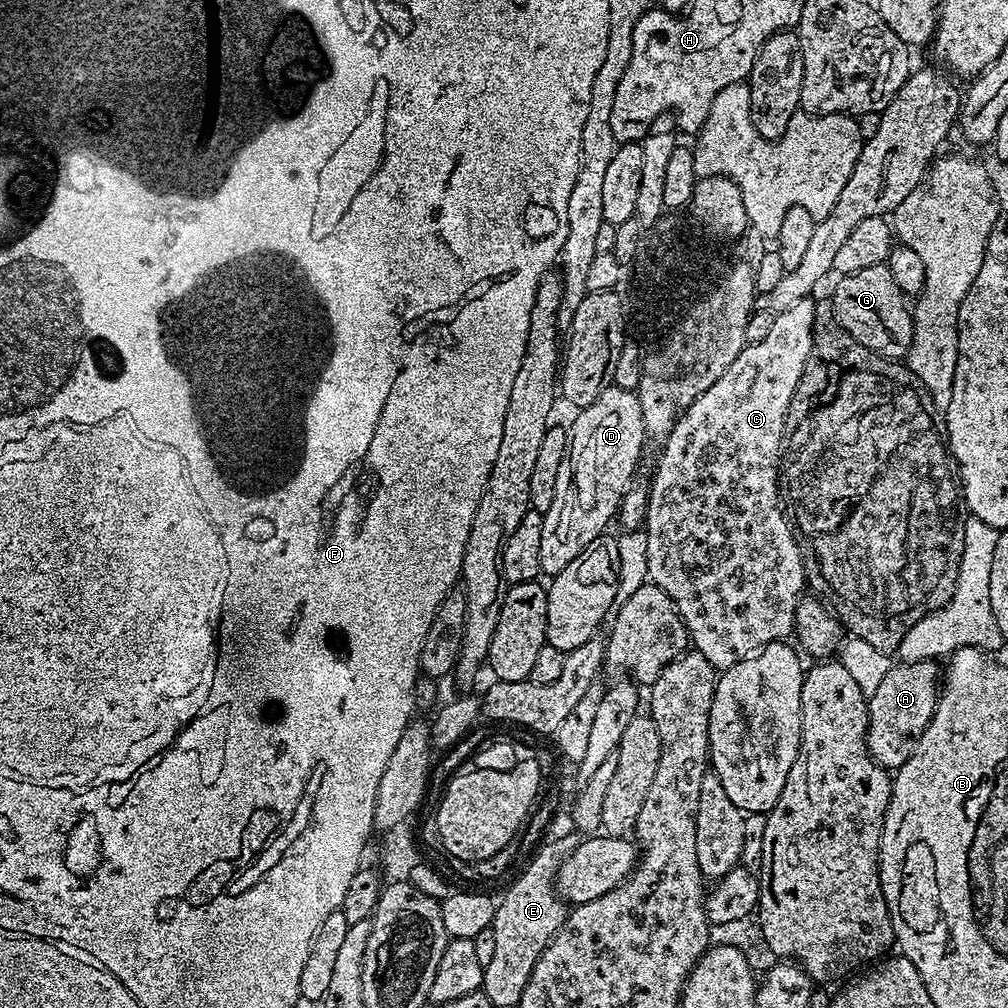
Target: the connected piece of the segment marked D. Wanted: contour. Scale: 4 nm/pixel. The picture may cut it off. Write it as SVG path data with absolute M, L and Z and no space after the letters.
M614 387L601 390L596 400L579 409L570 423L567 452L558 470L554 502L543 512L538 562L545 577L551 578L566 570L594 538L605 535L607 528L604 527L617 519L624 493L633 483L632 475L646 441L642 406L631 387Z

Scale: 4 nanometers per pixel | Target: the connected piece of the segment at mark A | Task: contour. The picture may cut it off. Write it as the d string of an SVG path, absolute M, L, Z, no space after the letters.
M912 660L909 664L893 663L886 678L868 701L868 753L883 768L901 768L914 754L916 741L934 718L940 700L942 668L932 660Z

